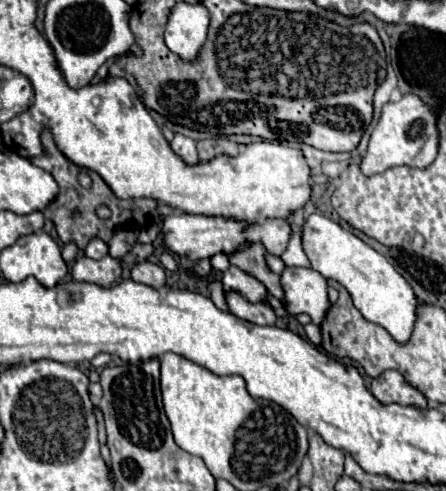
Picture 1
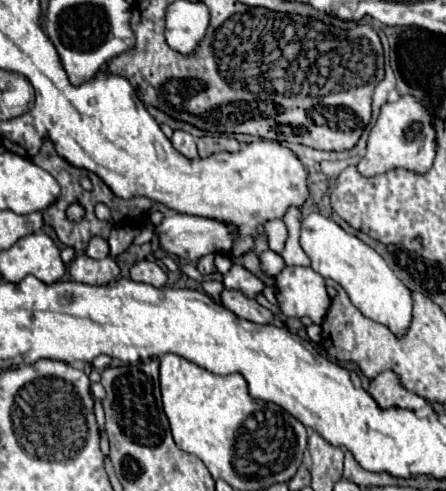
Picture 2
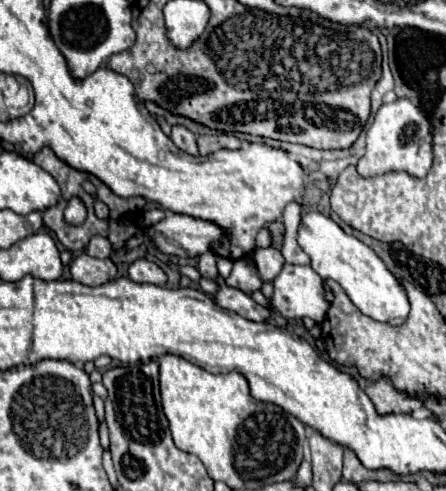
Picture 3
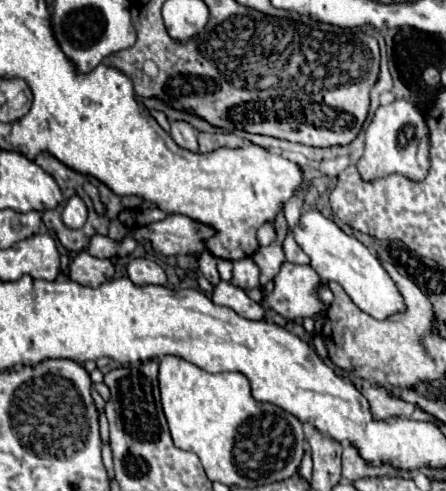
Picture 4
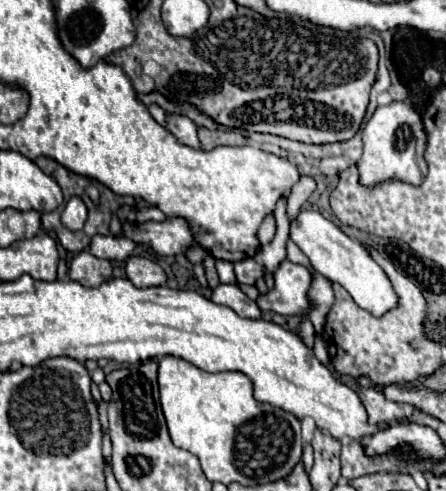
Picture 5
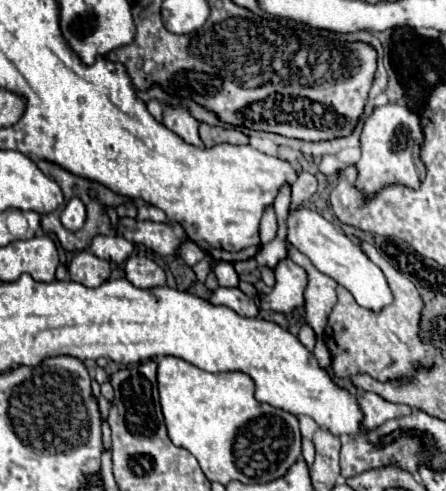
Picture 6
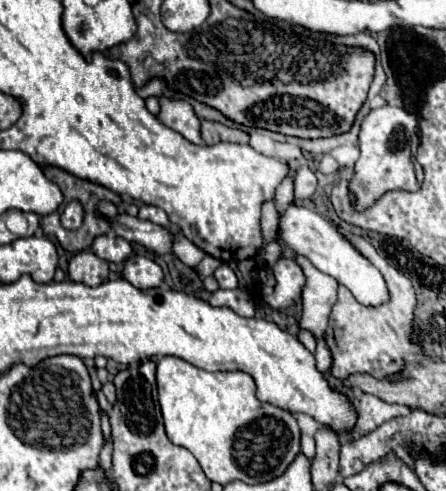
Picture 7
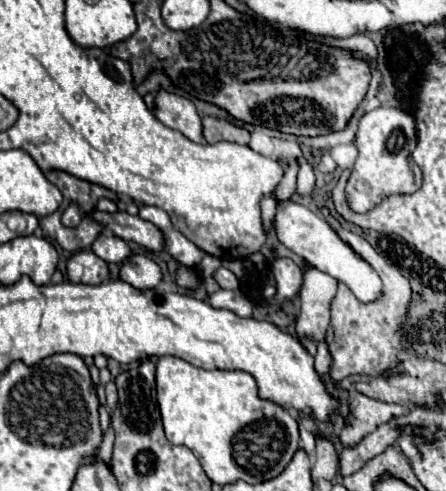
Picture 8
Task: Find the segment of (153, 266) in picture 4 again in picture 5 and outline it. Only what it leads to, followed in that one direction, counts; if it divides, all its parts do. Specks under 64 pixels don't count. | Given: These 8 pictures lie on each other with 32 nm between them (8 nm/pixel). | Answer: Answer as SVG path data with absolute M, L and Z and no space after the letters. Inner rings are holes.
M130 256L126 262L126 276L128 280L138 286L138 288L146 288L146 286L164 286L166 284L166 274L164 270L148 260L148 258L138 258L138 256Z

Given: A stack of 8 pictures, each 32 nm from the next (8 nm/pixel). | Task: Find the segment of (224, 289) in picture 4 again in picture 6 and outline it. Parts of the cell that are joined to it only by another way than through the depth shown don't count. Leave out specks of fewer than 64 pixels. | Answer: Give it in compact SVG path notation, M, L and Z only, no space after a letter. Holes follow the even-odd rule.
M216 288L210 296L212 304L220 304L220 306L228 306L232 308L236 314L246 316L246 318L256 318L258 316L258 308L254 304L252 298L248 298L240 288Z

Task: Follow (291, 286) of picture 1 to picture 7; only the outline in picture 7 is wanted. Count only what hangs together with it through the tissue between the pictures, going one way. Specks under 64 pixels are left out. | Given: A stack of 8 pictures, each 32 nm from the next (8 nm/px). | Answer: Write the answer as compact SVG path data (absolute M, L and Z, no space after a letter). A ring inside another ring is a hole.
M280 258L274 264L272 272L276 276L274 292L270 296L266 296L266 298L262 296L260 302L264 306L270 306L272 310L284 310L284 308L290 308L296 302L300 302L300 292L304 288L302 268L290 258Z

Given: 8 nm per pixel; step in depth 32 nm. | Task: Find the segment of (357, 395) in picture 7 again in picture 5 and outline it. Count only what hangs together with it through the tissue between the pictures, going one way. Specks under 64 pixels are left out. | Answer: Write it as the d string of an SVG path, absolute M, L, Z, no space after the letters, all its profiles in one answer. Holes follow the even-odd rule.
M360 388L360 398L366 404L370 424L402 420L402 418L410 418L414 414L414 408L410 404L400 404L400 402L388 400L380 390L374 390L374 388Z

